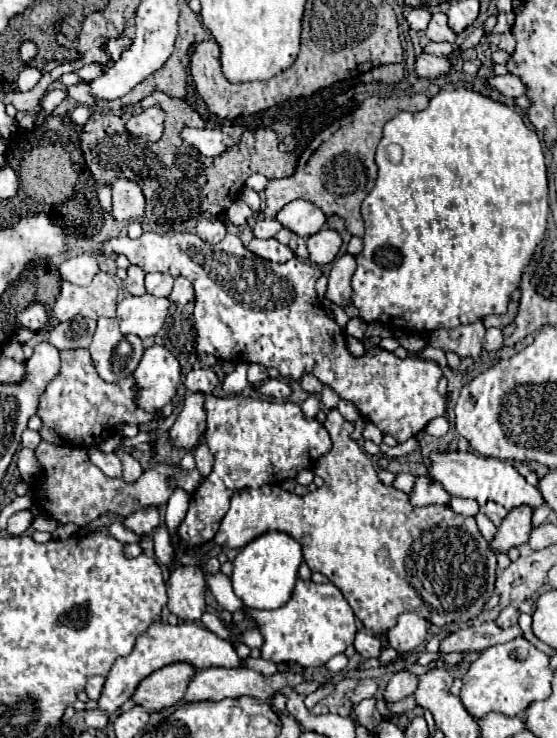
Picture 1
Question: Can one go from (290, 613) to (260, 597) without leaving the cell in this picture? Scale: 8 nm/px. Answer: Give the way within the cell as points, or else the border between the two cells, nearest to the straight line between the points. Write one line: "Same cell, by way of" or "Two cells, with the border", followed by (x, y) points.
Two cells, with the border (231, 576), (234, 593), (248, 607), (265, 610), (276, 610), (285, 605), (290, 600), (296, 581), (299, 578)

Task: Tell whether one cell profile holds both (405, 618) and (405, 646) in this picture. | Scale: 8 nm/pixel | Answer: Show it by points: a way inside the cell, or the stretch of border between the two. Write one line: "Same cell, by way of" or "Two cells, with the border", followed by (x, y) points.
Same cell, by way of (402, 632)

